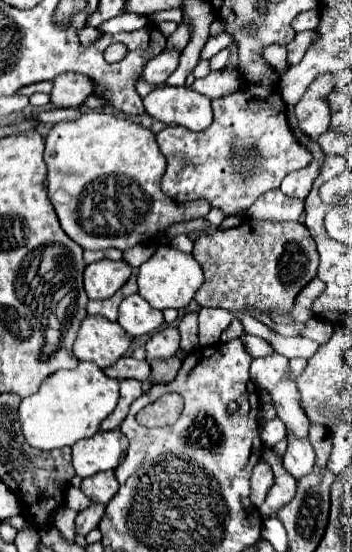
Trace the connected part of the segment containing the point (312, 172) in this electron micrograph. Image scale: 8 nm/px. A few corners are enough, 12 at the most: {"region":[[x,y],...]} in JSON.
{"region":[[294,106],[288,122],[298,141],[313,154],[309,167],[289,173],[281,191],[305,199],[321,171],[324,154],[317,139],[300,129]]}

